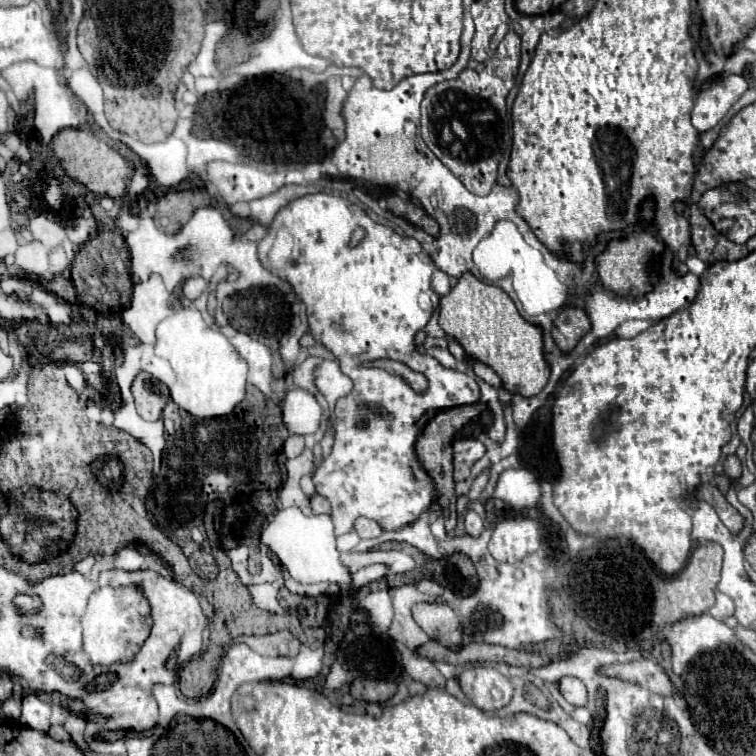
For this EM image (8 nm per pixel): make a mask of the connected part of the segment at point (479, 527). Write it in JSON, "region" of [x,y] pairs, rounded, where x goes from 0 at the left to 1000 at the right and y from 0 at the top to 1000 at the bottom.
{"region":[[[620,673],[615,679],[615,702],[618,705],[631,705],[631,708],[639,702],[639,687],[626,673]]]}

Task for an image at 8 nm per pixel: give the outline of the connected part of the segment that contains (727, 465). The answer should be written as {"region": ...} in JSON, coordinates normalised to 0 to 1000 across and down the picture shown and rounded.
{"region":[[[962,602],[959,612],[956,612],[956,620],[959,620],[959,628],[964,634],[975,634],[980,628],[980,610],[975,607],[975,602]]]}

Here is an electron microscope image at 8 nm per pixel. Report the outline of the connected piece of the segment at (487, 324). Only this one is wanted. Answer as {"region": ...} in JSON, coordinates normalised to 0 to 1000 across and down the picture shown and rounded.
{"region":[[[612,361],[583,401],[581,433],[610,454],[618,475],[649,485],[663,499],[668,517],[676,522],[705,525],[724,509],[726,480],[721,478],[718,464],[718,435],[692,422],[676,393],[663,380],[642,374],[626,361]]]}

